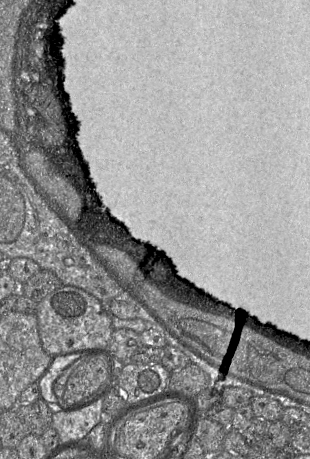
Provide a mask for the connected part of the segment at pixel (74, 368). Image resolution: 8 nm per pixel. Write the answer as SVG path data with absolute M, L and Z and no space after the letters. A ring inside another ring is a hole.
M101 356L71 364L54 384L58 402L68 409L89 404L106 387L109 372L108 362Z

